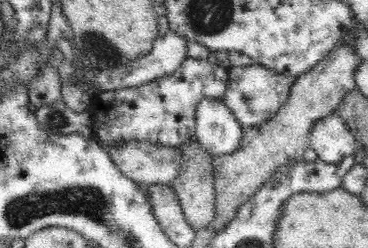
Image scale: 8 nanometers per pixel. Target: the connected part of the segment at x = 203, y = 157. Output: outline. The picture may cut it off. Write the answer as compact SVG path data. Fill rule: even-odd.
M190 141L180 148L183 151L183 169L179 177L173 182L175 198L178 200L186 222L194 228L195 231L206 228L213 223L216 216L214 203L216 203L215 178L213 175L214 165L212 154L206 152L198 142Z

